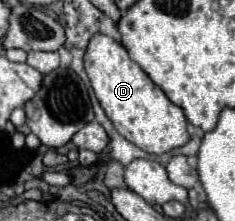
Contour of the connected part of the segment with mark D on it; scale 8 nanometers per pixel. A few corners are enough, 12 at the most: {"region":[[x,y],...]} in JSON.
{"region":[[108,35],[84,53],[116,131],[146,153],[182,147],[186,117]]}

